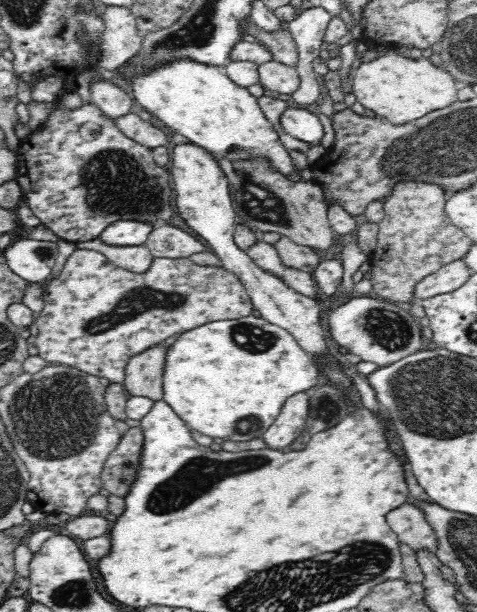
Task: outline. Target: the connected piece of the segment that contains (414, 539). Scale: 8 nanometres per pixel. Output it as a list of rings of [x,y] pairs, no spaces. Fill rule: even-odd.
[[[408,502],[386,514],[387,524],[396,534],[399,542],[408,544],[415,552],[430,550],[435,554],[438,550],[438,539],[432,526],[426,521],[421,508]]]

